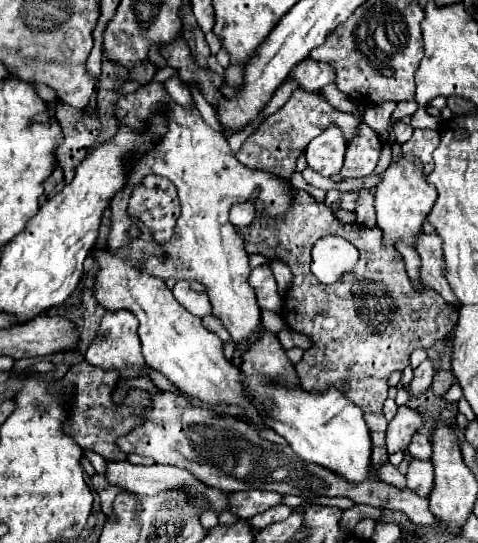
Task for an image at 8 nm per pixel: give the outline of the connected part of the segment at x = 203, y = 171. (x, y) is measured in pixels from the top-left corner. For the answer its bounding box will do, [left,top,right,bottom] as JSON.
[108,80,294,342]

